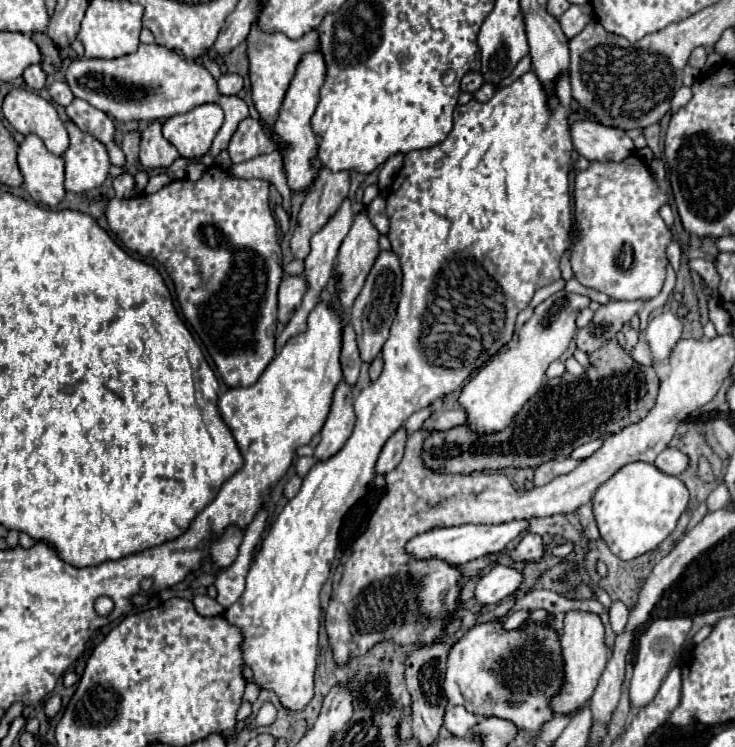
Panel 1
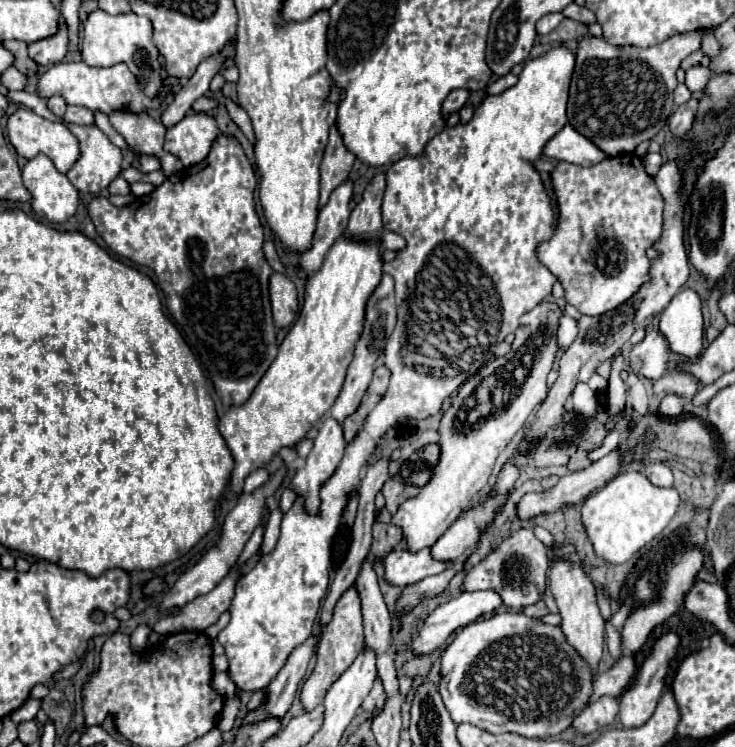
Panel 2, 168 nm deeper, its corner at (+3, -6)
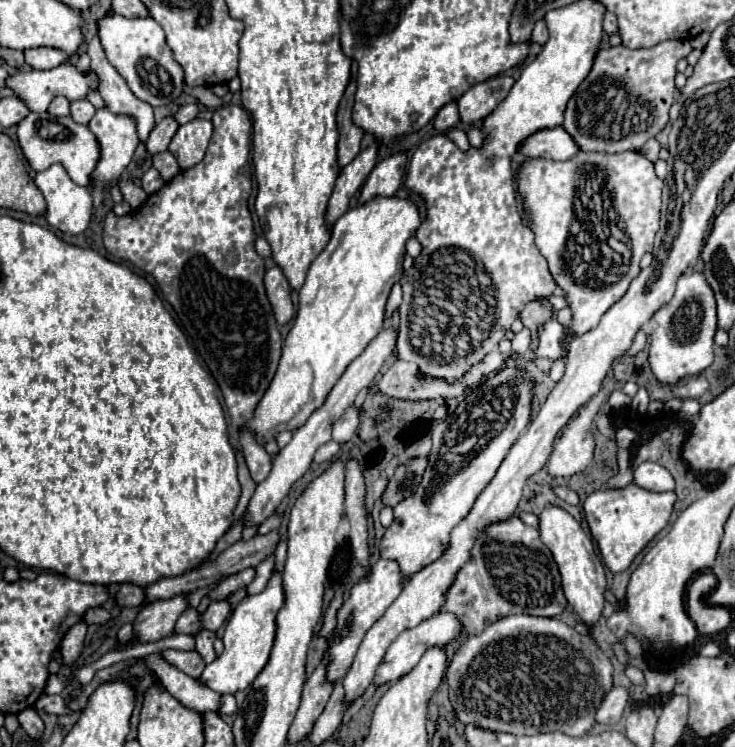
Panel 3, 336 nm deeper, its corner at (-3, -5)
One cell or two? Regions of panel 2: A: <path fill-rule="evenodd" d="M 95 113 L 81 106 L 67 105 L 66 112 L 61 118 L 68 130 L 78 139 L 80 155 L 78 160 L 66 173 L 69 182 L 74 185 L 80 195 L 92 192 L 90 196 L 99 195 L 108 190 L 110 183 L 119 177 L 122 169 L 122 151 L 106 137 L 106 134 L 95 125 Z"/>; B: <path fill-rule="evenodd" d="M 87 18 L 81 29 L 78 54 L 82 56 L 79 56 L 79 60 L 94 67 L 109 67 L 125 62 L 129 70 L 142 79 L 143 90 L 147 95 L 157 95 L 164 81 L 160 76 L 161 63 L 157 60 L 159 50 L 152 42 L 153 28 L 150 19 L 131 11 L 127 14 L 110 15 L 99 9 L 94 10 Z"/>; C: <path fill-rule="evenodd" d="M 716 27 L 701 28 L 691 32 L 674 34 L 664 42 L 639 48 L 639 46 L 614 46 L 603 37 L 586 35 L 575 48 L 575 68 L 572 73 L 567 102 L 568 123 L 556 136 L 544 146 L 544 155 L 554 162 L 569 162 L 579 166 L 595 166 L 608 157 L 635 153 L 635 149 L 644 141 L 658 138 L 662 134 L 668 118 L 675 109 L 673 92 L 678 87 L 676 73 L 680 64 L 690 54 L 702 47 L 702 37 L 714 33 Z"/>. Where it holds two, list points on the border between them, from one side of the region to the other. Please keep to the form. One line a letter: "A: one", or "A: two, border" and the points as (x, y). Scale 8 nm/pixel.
A: two, border (65, 123), (80, 124), (94, 125)
B: one
C: two, border (568, 123), (591, 139), (609, 156)

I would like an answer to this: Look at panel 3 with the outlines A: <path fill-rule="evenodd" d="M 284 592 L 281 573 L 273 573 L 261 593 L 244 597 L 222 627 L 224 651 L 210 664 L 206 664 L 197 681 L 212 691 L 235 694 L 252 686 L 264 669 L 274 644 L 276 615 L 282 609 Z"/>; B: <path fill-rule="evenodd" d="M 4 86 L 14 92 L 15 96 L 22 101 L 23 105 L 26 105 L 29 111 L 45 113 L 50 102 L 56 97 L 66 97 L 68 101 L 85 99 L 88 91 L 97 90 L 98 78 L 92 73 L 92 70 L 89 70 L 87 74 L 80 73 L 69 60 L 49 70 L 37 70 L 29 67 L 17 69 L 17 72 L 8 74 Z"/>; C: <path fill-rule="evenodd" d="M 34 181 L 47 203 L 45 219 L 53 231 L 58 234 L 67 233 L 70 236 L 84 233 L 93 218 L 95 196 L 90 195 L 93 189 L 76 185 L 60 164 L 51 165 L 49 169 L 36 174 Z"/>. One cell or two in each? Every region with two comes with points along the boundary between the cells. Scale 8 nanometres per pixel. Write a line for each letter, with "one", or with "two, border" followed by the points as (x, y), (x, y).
A: one
B: one
C: one

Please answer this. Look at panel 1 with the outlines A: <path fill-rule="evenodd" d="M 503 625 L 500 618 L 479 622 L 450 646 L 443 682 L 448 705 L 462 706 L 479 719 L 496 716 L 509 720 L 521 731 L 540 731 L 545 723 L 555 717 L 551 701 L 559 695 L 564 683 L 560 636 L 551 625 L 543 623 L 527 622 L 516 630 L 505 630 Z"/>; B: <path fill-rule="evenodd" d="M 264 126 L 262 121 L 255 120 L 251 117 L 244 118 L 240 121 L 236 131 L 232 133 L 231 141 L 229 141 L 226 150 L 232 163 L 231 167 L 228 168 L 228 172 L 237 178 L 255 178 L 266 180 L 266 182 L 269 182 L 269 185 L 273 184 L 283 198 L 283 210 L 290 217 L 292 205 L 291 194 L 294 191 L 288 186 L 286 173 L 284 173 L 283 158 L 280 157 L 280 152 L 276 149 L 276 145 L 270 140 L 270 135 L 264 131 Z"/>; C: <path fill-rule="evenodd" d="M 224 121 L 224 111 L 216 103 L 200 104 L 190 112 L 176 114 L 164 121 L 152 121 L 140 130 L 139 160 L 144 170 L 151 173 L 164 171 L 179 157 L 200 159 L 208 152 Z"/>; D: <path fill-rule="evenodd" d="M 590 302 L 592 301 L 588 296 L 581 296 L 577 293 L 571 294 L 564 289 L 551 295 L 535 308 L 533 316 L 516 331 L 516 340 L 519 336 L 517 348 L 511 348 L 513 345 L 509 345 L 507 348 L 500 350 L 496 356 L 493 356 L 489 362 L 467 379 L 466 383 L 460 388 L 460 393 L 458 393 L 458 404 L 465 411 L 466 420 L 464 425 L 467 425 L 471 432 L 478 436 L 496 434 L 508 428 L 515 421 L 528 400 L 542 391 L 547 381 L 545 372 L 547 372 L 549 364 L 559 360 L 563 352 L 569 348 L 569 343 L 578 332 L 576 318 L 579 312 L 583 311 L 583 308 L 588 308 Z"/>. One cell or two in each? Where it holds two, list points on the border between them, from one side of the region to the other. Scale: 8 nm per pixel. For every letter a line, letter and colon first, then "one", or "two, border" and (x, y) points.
A: one
B: two, border (276, 150), (259, 153), (232, 164)
C: two, border (162, 121), (162, 135), (176, 149), (180, 156)
D: one

